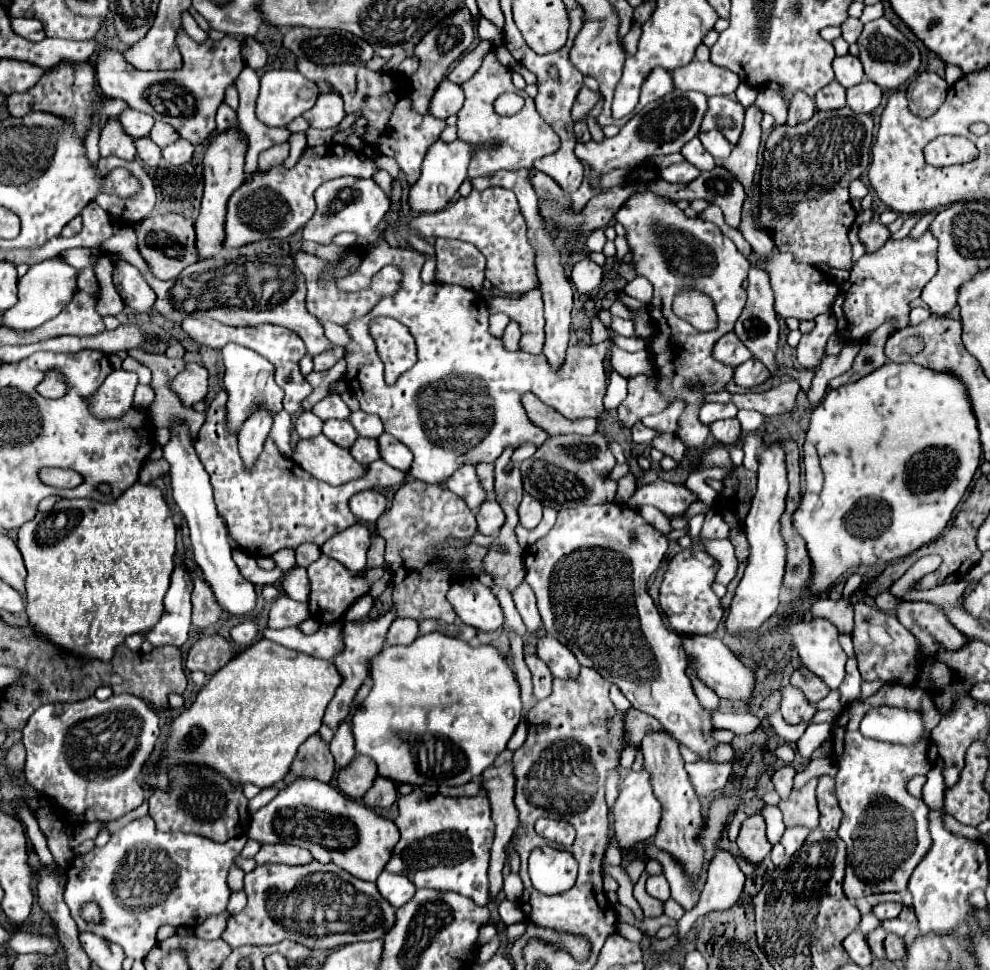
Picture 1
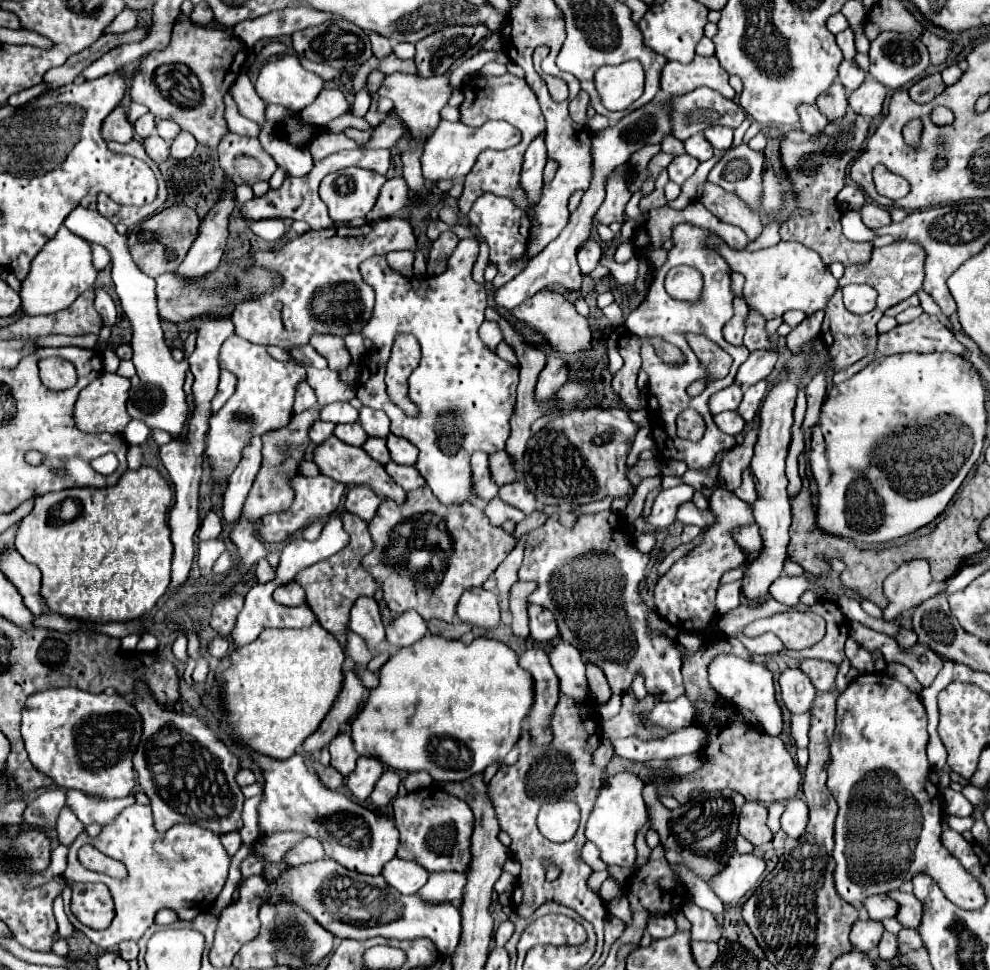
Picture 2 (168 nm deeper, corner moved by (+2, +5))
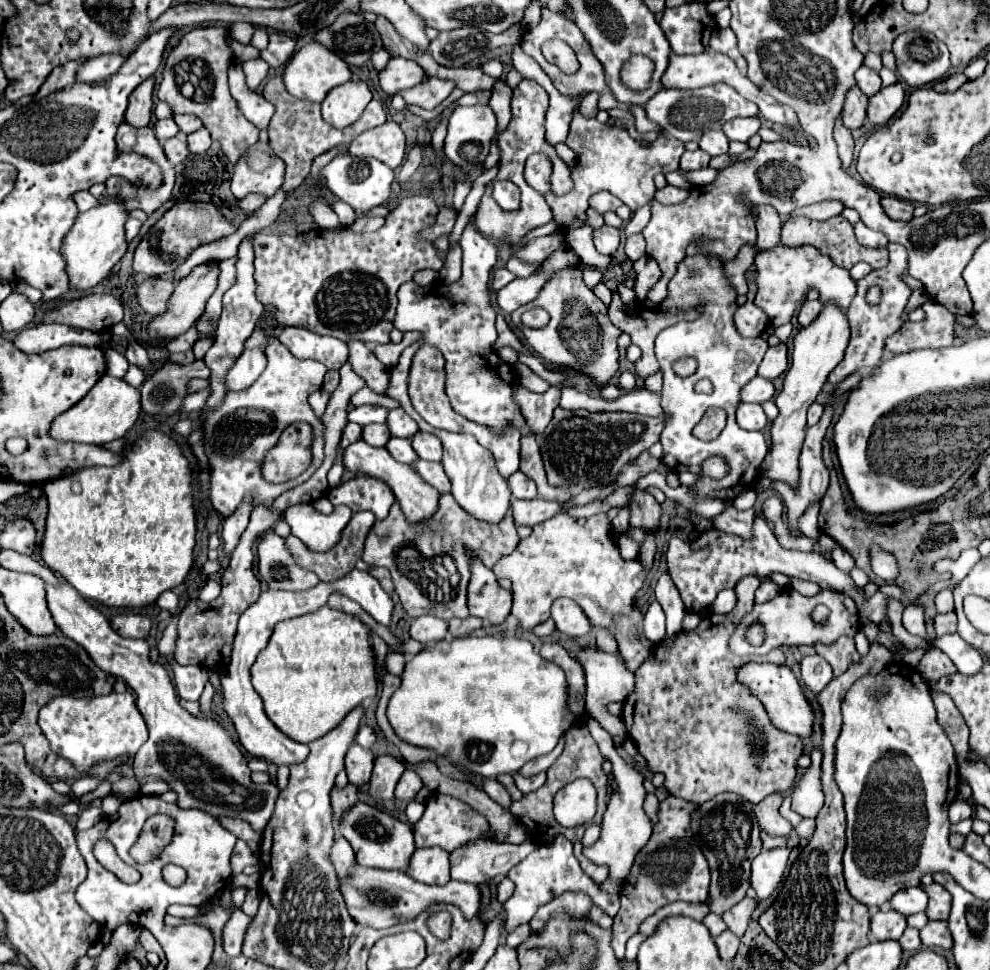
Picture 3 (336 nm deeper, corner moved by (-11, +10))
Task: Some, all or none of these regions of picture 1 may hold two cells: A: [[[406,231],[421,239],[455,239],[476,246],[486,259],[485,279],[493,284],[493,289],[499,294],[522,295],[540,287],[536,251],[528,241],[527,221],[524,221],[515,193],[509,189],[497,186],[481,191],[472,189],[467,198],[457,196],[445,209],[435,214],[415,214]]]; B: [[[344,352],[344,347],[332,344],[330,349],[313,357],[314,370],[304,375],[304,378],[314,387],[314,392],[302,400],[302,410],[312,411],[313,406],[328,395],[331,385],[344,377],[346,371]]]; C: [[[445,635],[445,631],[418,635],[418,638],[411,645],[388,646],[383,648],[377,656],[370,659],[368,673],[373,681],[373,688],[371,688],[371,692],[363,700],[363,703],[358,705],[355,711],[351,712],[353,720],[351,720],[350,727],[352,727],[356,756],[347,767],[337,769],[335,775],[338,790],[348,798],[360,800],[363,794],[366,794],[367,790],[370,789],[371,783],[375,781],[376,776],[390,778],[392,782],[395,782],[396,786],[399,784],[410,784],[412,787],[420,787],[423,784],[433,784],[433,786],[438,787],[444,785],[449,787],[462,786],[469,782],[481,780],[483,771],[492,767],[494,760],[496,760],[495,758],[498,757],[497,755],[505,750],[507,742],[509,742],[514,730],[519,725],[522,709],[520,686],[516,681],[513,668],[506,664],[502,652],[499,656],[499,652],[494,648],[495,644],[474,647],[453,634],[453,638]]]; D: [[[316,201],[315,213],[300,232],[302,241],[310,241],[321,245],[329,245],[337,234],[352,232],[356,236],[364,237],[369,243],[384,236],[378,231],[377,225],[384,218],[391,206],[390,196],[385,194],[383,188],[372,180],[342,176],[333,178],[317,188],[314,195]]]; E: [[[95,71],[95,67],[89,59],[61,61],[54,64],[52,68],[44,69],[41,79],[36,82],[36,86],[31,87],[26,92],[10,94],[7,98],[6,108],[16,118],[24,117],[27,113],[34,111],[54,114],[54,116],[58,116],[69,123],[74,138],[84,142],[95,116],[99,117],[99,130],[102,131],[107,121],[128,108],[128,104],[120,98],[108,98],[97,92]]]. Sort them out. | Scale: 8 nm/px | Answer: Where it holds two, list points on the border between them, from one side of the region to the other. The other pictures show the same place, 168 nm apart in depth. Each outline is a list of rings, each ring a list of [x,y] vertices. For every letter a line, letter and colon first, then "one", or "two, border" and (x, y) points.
A: one
B: two, border (343, 358), (341, 357), (325, 370), (314, 370)
C: two, border (356, 753), (369, 756), (375, 763), (378, 775)
D: one
E: one

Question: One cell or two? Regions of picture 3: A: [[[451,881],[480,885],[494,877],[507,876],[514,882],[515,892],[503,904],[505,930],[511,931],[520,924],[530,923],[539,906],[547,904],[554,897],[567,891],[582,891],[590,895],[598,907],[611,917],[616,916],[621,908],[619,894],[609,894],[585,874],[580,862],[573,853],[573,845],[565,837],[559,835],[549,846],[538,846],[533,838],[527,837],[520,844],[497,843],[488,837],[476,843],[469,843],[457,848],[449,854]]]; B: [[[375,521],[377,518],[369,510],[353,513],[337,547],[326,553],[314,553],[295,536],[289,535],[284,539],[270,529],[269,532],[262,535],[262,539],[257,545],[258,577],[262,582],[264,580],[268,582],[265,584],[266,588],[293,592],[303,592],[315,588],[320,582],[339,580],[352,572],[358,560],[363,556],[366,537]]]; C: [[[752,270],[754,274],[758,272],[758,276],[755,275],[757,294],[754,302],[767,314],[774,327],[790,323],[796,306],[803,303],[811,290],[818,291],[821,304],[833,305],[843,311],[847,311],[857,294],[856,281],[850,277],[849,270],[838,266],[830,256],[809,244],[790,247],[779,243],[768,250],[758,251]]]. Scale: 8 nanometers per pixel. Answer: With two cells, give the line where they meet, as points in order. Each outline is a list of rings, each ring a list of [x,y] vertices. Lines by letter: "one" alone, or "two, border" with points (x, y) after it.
A: two, border (538, 847), (514, 865), (507, 872), (507, 875)
B: two, border (285, 539), (284, 547), (290, 554), (290, 557), (299, 566), (311, 571), (321, 581)
C: one

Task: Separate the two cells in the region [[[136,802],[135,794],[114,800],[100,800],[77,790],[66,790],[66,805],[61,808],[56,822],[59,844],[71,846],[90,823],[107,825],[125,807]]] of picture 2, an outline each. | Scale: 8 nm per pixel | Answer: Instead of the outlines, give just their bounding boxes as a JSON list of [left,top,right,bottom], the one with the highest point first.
[[66,790,135,827],[56,805,85,846]]

